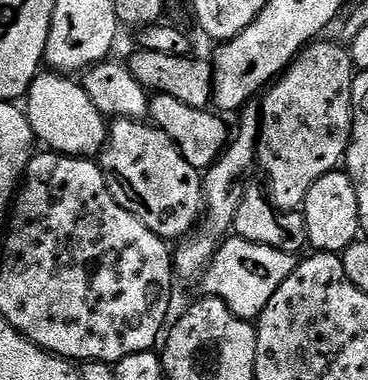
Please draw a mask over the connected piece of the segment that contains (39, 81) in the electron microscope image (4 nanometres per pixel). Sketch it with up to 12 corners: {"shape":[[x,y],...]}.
{"shape":[[41,74],[28,88],[33,137],[92,158],[109,121],[83,83]]}

